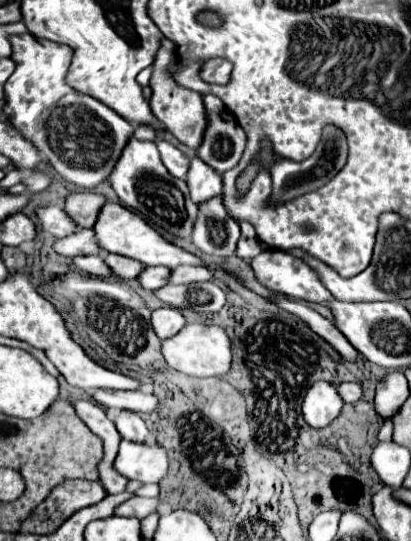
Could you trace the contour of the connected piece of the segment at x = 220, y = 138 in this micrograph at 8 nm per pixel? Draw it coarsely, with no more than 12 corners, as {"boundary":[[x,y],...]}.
{"boundary":[[206,94],[206,132],[196,154],[222,174],[238,164],[246,134]]}

